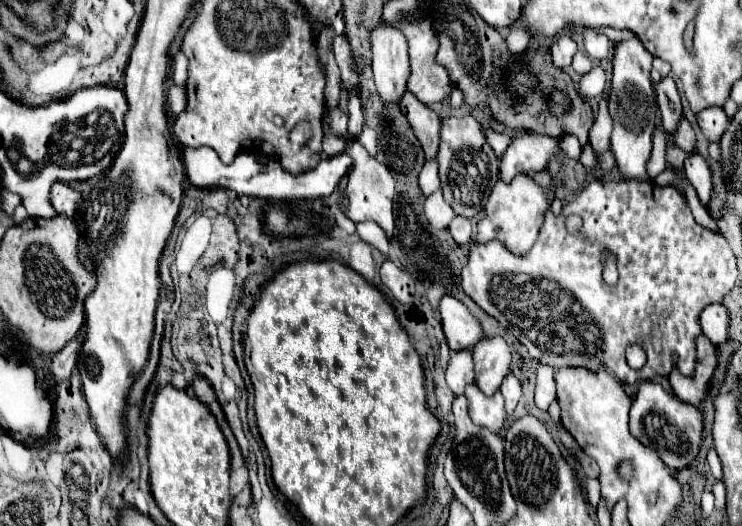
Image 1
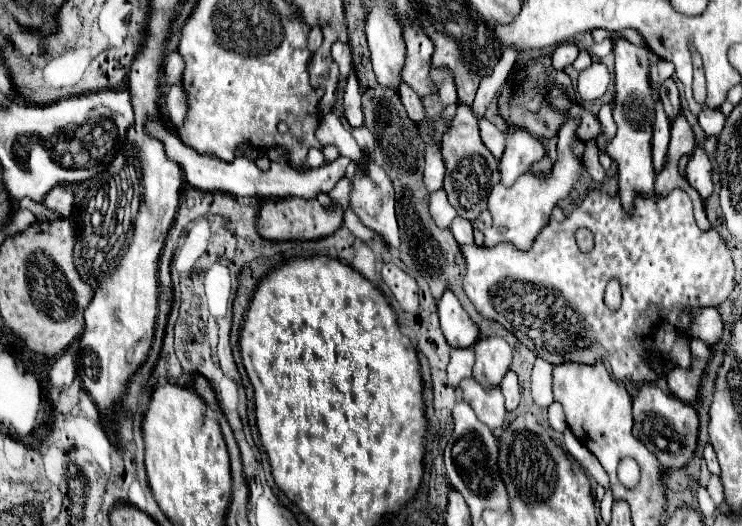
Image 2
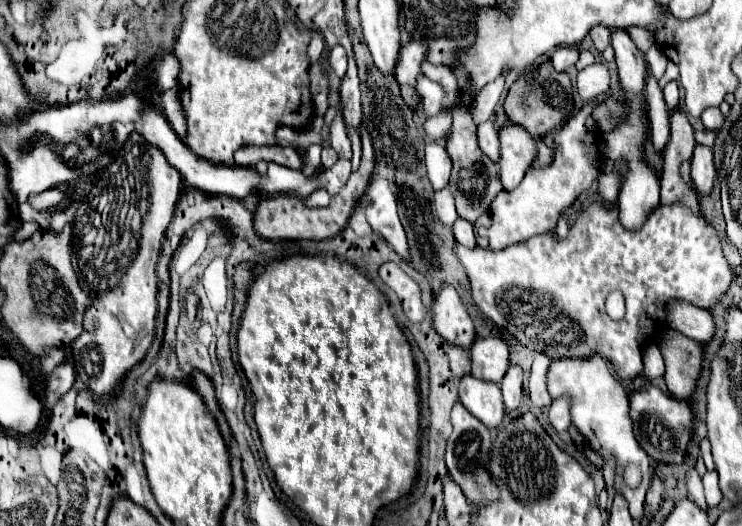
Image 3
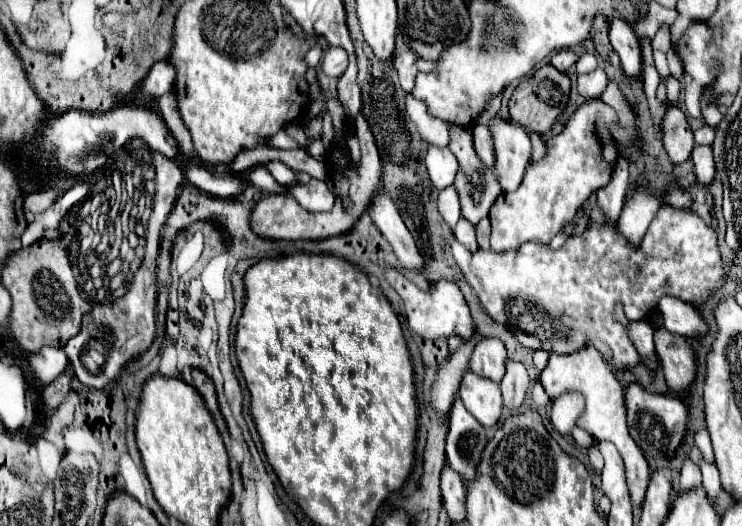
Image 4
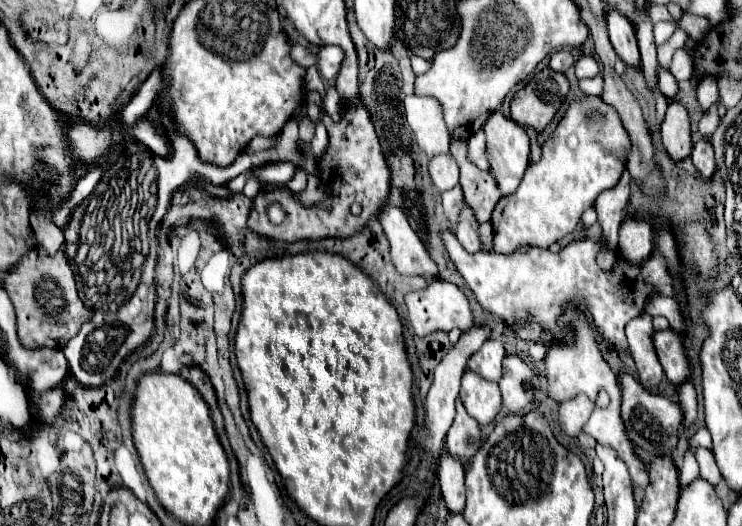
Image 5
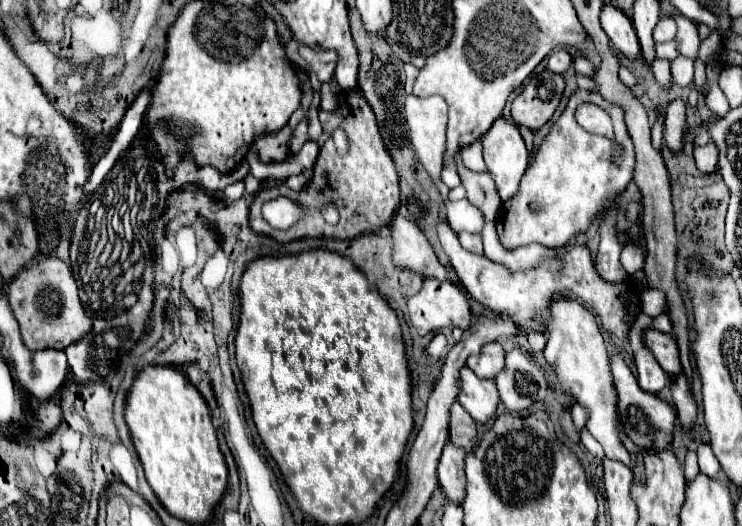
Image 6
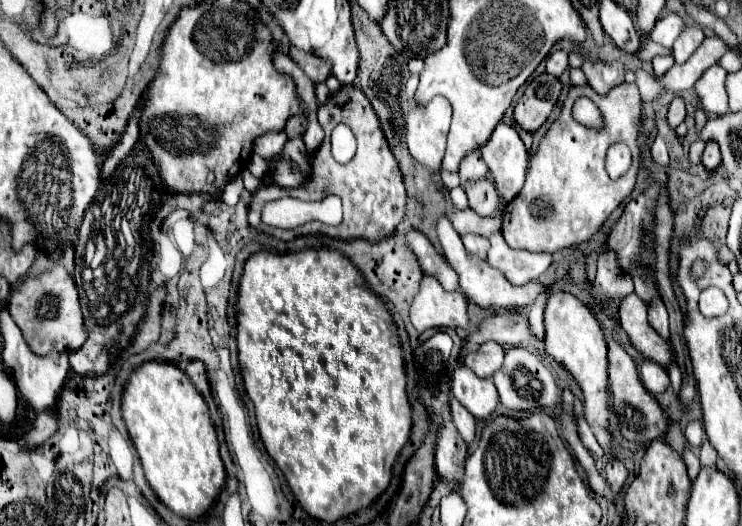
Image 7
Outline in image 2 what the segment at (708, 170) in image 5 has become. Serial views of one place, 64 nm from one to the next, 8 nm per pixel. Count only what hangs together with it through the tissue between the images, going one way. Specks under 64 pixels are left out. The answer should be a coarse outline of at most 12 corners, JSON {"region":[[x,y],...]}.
{"region":[[698,146],[686,164],[686,180],[702,200],[712,194],[712,164]]}

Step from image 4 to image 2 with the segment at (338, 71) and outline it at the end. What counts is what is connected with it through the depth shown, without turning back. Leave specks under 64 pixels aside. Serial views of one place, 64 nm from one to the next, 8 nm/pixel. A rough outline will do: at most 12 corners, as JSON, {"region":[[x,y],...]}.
{"region":[[334,42],[332,58],[340,68],[340,76],[348,78],[352,72],[350,46]]}

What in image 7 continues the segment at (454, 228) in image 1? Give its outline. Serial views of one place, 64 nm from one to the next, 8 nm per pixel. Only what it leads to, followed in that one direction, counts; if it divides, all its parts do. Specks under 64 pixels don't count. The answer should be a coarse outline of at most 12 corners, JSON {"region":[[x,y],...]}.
{"region":[[478,234],[462,236],[464,248],[486,260],[488,238]]}

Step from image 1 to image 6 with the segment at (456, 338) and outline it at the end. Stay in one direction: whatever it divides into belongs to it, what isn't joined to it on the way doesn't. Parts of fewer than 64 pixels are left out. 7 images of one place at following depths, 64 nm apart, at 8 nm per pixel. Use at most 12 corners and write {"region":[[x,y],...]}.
{"region":[[426,278],[408,300],[420,336],[440,328],[468,330],[466,294],[452,282]]}

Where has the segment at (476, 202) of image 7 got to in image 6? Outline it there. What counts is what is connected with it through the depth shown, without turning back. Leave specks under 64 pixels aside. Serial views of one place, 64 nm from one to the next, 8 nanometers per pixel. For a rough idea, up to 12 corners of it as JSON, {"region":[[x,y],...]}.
{"region":[[456,154],[466,198],[494,222],[502,200],[490,172],[464,168]]}

